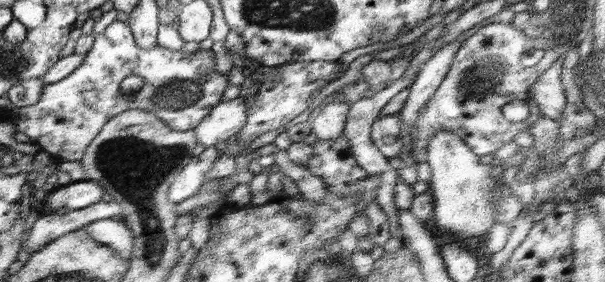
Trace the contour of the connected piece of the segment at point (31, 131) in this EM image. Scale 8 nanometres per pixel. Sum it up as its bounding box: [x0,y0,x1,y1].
[16,21,228,163]

